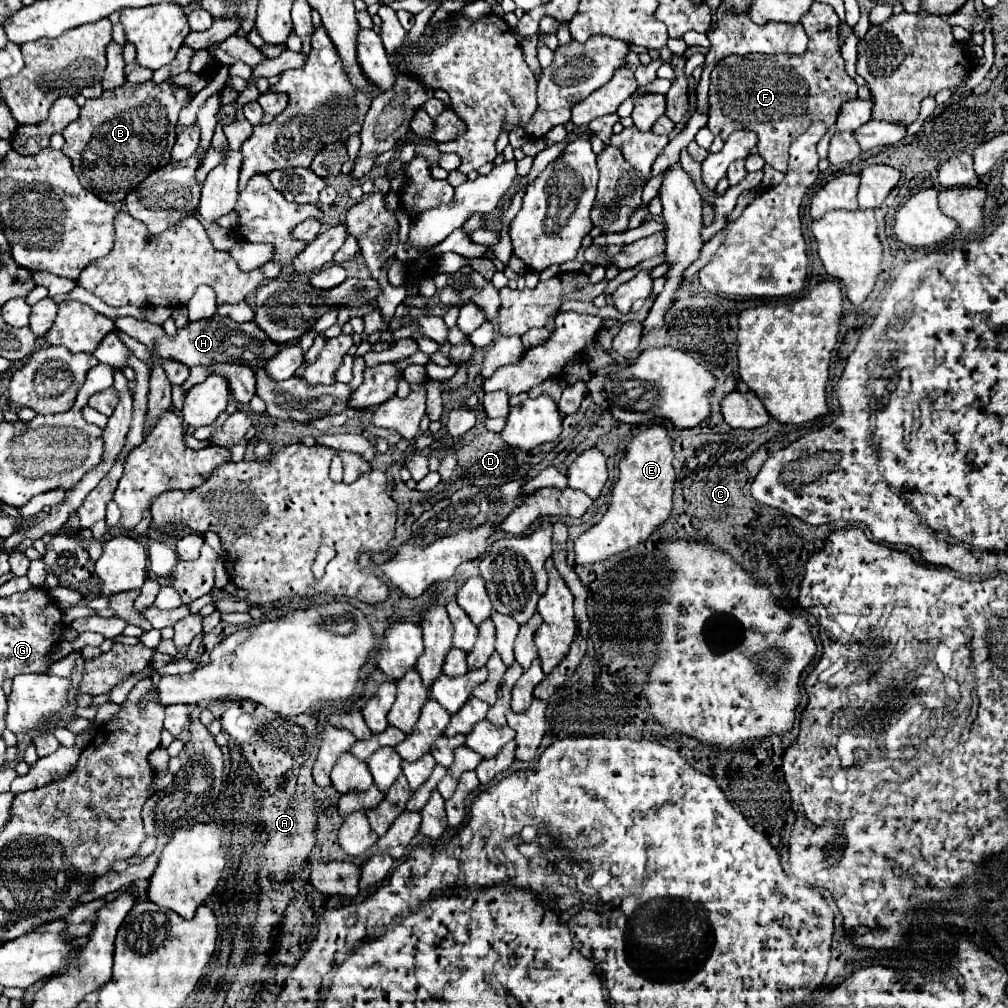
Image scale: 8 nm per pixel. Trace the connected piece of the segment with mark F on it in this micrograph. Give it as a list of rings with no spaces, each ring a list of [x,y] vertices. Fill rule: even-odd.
[[[816,2],[810,6],[810,12],[802,16],[804,30],[808,34],[808,50],[800,56],[728,56],[722,60],[722,64],[716,64],[712,70],[712,82],[710,82],[710,120],[708,128],[714,136],[726,140],[734,130],[752,130],[758,134],[758,154],[762,158],[768,158],[766,164],[772,168],[786,172],[788,168],[788,148],[792,140],[806,132],[806,128],[814,120],[824,120],[824,124],[830,128],[836,122],[836,116],[840,112],[840,106],[848,100],[856,98],[858,84],[846,74],[844,60],[838,46],[838,16],[832,6]]]

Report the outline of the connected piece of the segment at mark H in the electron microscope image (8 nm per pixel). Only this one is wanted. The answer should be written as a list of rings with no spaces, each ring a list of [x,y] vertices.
[[[212,316],[210,320],[198,320],[190,322],[188,326],[180,328],[174,336],[168,336],[162,326],[140,322],[134,318],[120,318],[116,322],[118,330],[126,332],[128,336],[136,338],[138,342],[146,344],[150,350],[154,350],[164,360],[174,360],[186,366],[198,366],[198,364],[218,364],[218,362],[230,362],[230,364],[242,364],[250,368],[264,366],[282,346],[274,344],[254,322],[232,322],[230,318]]]

